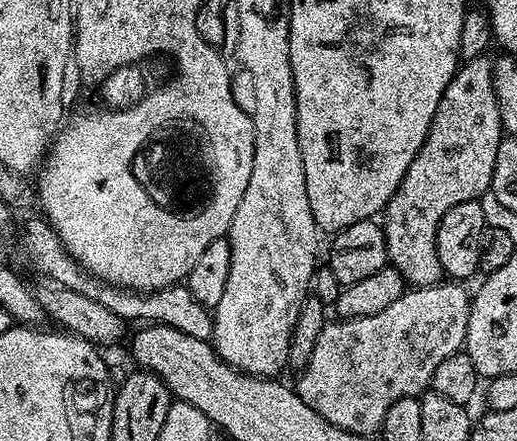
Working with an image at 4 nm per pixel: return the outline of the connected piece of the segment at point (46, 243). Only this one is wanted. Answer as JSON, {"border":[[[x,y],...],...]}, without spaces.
{"border":[[[40,215],[27,218],[24,234],[20,237],[20,245],[28,252],[28,261],[36,273],[41,273],[53,286],[70,291],[78,291],[78,295],[86,295],[86,299],[94,299],[94,303],[102,303],[109,311],[114,311],[125,323],[155,323],[169,325],[186,335],[194,335],[194,339],[208,341],[212,336],[213,314],[194,295],[190,295],[187,284],[168,285],[165,289],[141,291],[139,289],[124,289],[120,285],[109,285],[106,281],[92,273],[87,273],[79,263],[71,257],[64,244],[58,239],[47,220]]]}

